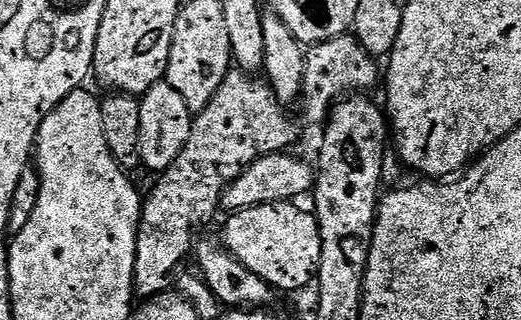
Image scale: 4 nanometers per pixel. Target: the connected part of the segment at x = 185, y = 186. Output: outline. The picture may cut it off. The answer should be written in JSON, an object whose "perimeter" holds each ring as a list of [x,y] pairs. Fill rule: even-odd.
{"perimeter":[[[230,71],[226,79],[222,79],[222,87],[214,91],[210,103],[201,113],[195,114],[190,139],[186,139],[186,147],[182,147],[182,155],[170,163],[170,167],[155,178],[153,187],[142,201],[140,226],[136,240],[134,257],[134,275],[136,276],[135,296],[140,299],[156,297],[165,292],[164,280],[183,263],[189,260],[197,240],[196,232],[211,219],[220,209],[220,196],[226,187],[246,167],[250,167],[258,159],[271,153],[283,153],[291,150],[296,141],[296,125],[287,117],[285,106],[274,95],[271,85],[259,76],[249,75],[243,71]]]}

